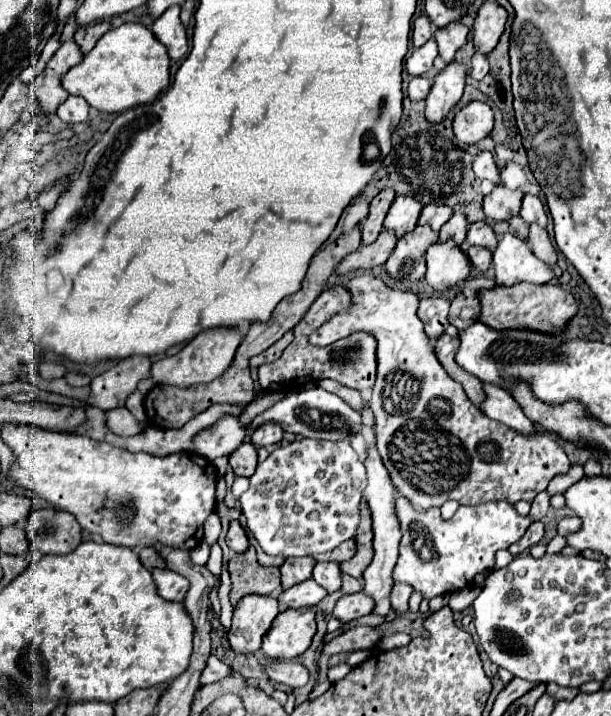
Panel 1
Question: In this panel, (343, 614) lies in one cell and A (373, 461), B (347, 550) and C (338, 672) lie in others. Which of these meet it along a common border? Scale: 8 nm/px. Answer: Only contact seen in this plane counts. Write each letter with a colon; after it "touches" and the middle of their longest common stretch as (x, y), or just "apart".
A: touches (371, 599)
B: apart
C: apart

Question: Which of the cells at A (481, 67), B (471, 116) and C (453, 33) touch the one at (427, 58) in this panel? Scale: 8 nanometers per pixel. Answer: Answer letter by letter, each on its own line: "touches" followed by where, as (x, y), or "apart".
A: apart
B: apart
C: touches (437, 46)

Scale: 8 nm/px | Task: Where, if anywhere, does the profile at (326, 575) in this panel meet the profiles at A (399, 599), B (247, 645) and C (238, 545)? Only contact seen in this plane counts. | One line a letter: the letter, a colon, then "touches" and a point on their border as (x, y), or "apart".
A: apart
B: apart
C: apart

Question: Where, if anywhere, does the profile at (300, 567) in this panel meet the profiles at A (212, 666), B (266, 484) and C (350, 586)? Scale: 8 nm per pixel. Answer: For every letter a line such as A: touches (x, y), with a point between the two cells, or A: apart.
A: apart
B: touches (299, 556)
C: apart

